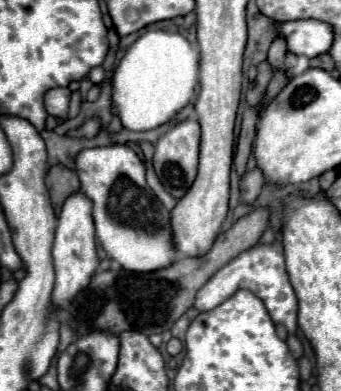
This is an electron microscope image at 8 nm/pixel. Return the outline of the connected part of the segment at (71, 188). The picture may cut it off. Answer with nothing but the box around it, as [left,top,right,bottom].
[47,166,79,214]

